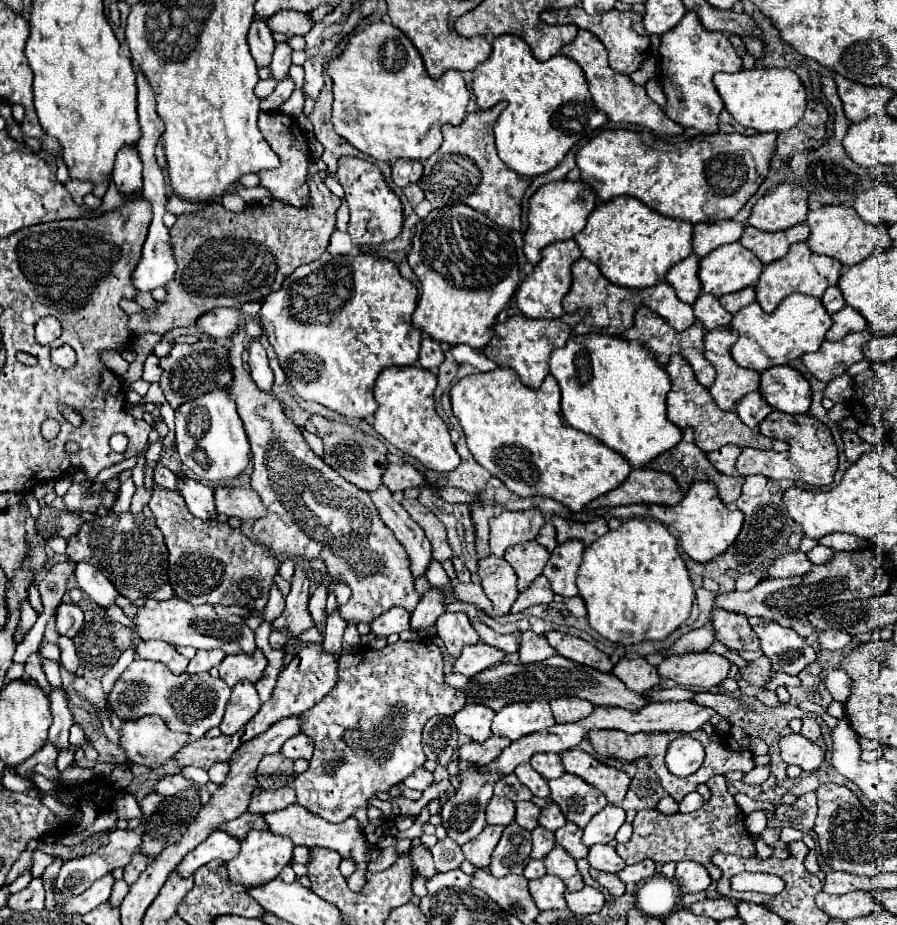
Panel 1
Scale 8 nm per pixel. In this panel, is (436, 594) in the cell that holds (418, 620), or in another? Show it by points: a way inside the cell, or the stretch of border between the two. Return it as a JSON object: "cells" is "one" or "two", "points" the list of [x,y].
{"cells":"one","points":[[429,608]]}

